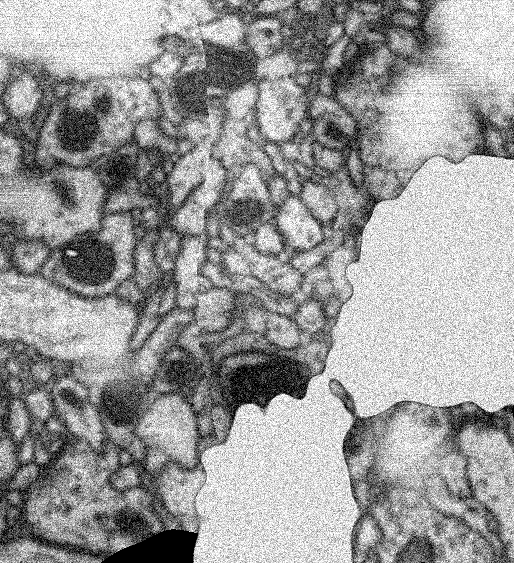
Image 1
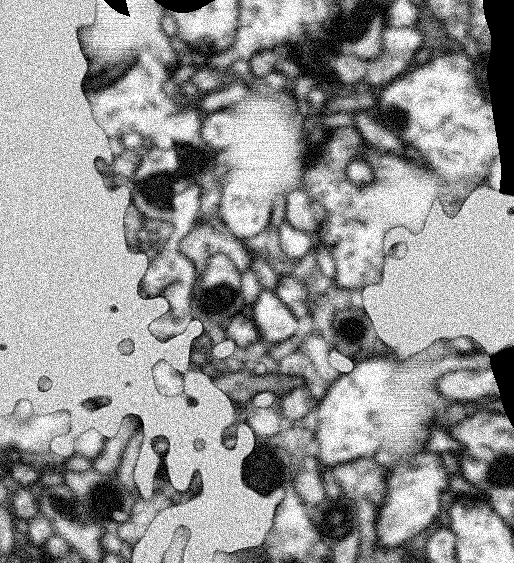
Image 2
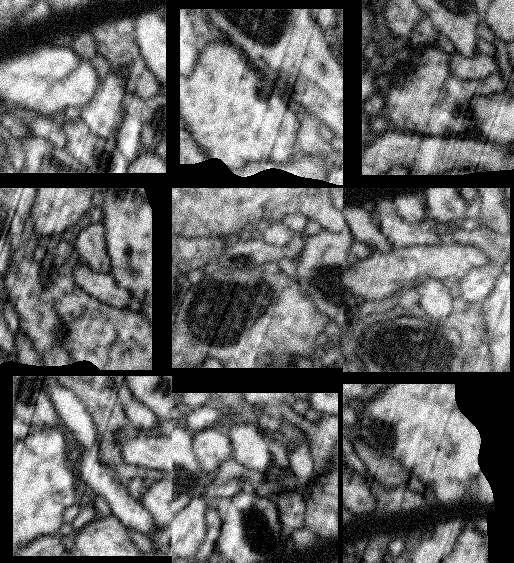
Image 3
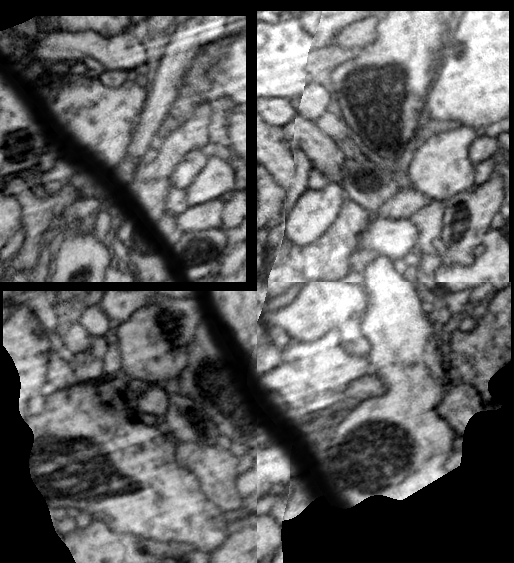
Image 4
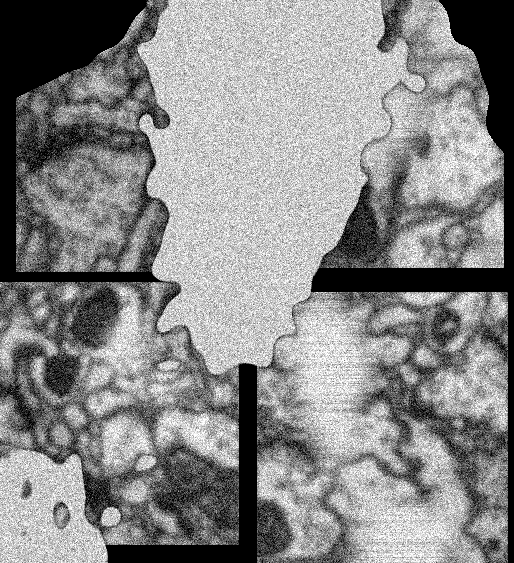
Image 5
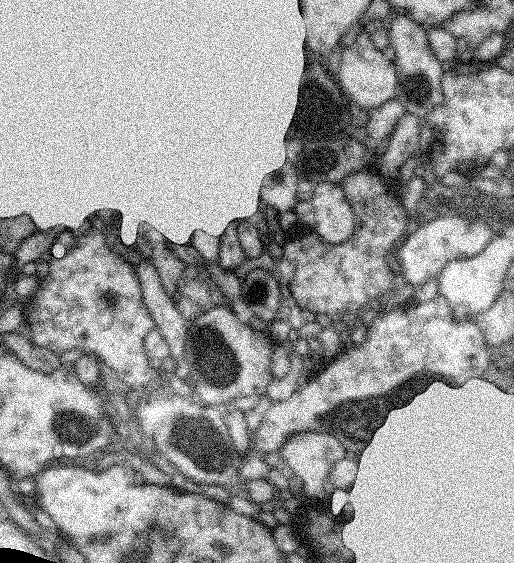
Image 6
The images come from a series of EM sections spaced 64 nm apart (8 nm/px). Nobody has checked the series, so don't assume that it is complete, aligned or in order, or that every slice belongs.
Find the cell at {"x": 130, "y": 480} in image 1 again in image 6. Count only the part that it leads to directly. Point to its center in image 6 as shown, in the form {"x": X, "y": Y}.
{"x": 442, "y": 42}

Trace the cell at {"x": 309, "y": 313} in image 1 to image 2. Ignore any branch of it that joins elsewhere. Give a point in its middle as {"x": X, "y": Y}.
{"x": 294, "y": 406}

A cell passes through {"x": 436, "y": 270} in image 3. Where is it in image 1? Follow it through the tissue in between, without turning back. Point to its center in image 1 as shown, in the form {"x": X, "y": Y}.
{"x": 211, "y": 311}

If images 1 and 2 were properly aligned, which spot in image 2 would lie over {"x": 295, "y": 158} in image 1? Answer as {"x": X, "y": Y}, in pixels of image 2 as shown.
{"x": 264, "y": 246}

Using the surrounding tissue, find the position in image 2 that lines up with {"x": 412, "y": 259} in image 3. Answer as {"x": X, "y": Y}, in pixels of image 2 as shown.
{"x": 242, "y": 382}

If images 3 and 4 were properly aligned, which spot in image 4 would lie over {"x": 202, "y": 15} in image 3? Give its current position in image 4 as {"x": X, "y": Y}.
{"x": 407, "y": 140}

